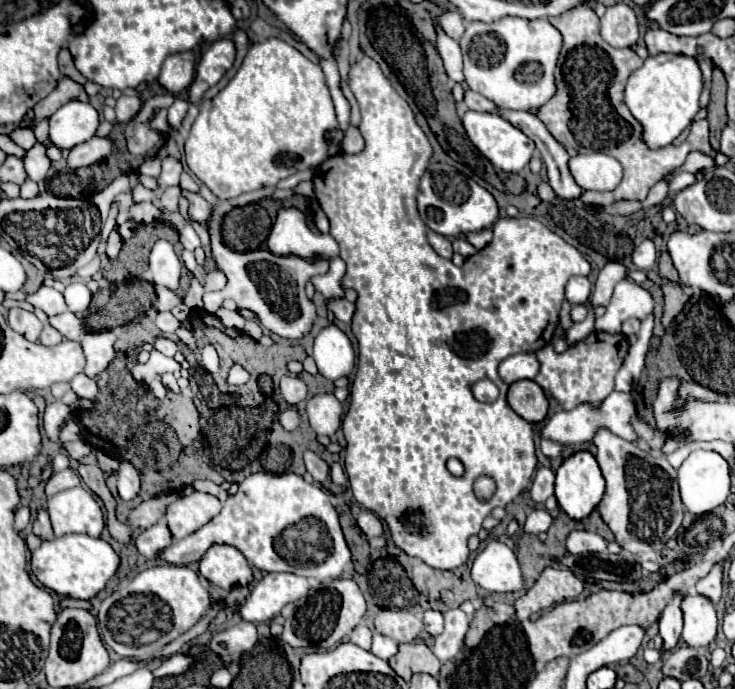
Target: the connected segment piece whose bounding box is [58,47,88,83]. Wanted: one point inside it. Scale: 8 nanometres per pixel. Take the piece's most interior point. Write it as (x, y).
(65, 60)

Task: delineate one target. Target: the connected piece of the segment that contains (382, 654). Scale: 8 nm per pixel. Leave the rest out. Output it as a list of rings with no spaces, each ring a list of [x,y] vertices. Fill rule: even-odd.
[[[374,633],[374,637],[372,637],[372,649],[370,649],[370,651],[372,651],[376,657],[388,661],[392,655],[396,655],[398,643],[392,641],[392,639],[388,639],[388,637],[384,637],[384,635],[380,635],[380,633]]]

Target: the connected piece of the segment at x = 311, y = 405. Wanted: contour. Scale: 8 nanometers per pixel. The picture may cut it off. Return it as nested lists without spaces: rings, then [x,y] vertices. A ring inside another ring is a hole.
[[[314,395],[308,399],[308,419],[318,435],[334,435],[342,423],[342,403],[332,395]]]

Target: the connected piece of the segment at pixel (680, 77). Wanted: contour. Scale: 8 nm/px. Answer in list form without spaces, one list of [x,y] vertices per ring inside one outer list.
[[[680,53],[648,55],[642,67],[632,71],[624,89],[624,101],[632,111],[632,115],[642,123],[644,127],[642,137],[648,147],[658,149],[670,145],[692,123],[694,115],[700,111],[702,89],[704,79],[698,61],[688,55]]]

